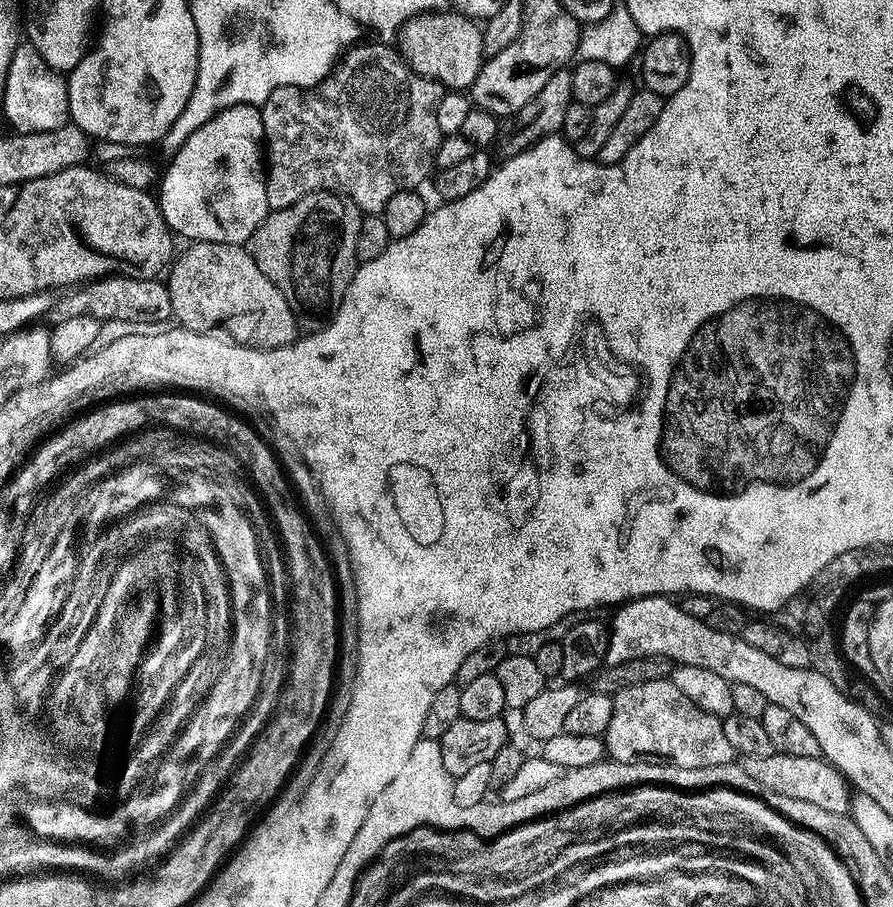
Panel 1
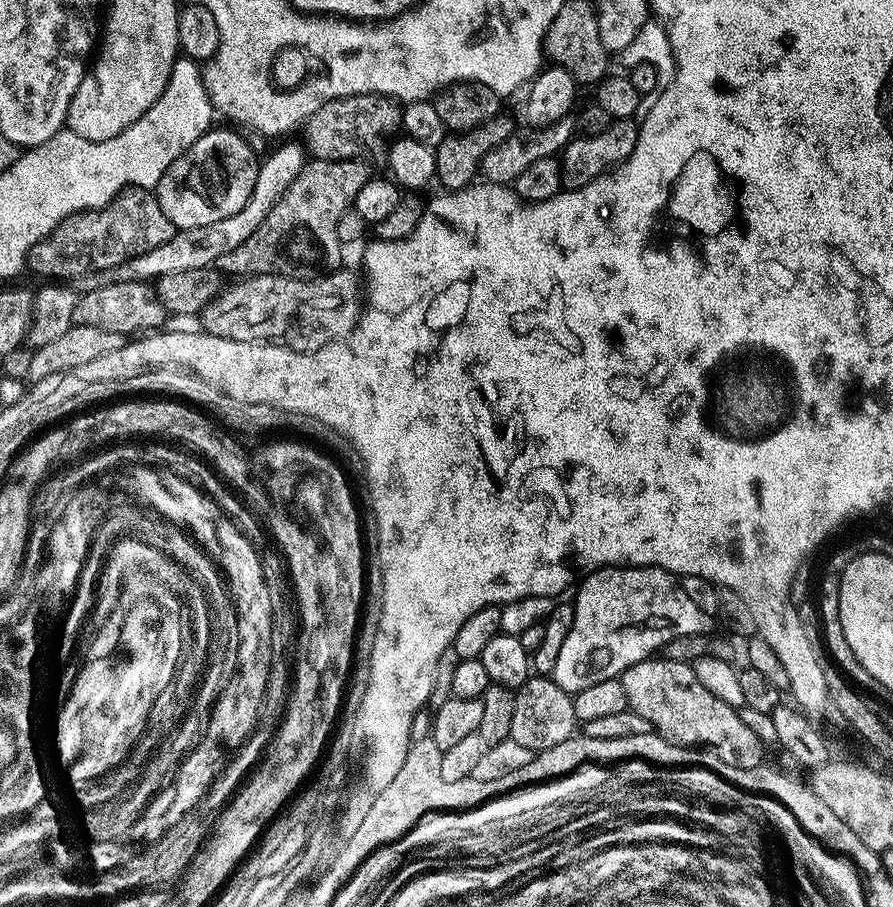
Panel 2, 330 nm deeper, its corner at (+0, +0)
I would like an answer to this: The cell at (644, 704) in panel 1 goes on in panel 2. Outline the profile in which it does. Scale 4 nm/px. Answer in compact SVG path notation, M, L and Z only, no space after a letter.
M649 658L638 662L634 666L627 668L619 680L622 682L622 686L626 686L626 698L628 699L629 709L633 712L637 712L642 718L646 718L655 728L655 732L662 737L664 740L668 740L672 744L676 744L678 747L684 748L696 748L699 746L701 749L707 750L706 748L713 748L714 751L720 755L719 763L726 766L736 766L739 769L753 769L754 766L765 763L766 757L766 745L761 742L758 738L758 734L752 733L749 728L742 723L739 711L735 708L731 708L726 702L722 702L722 698L714 698L714 694L710 694L710 690L706 690L706 686L702 686L702 682L698 682L698 674L693 670L691 663L684 663L682 661L670 661L663 658Z

